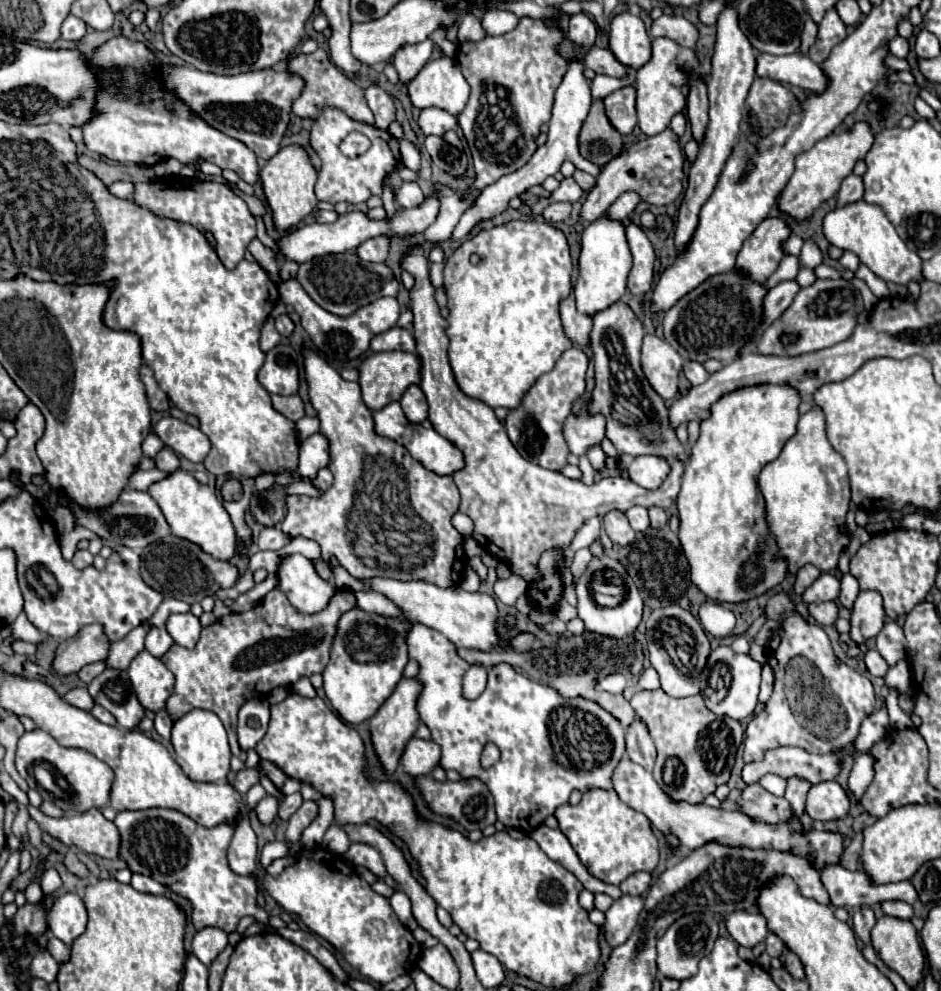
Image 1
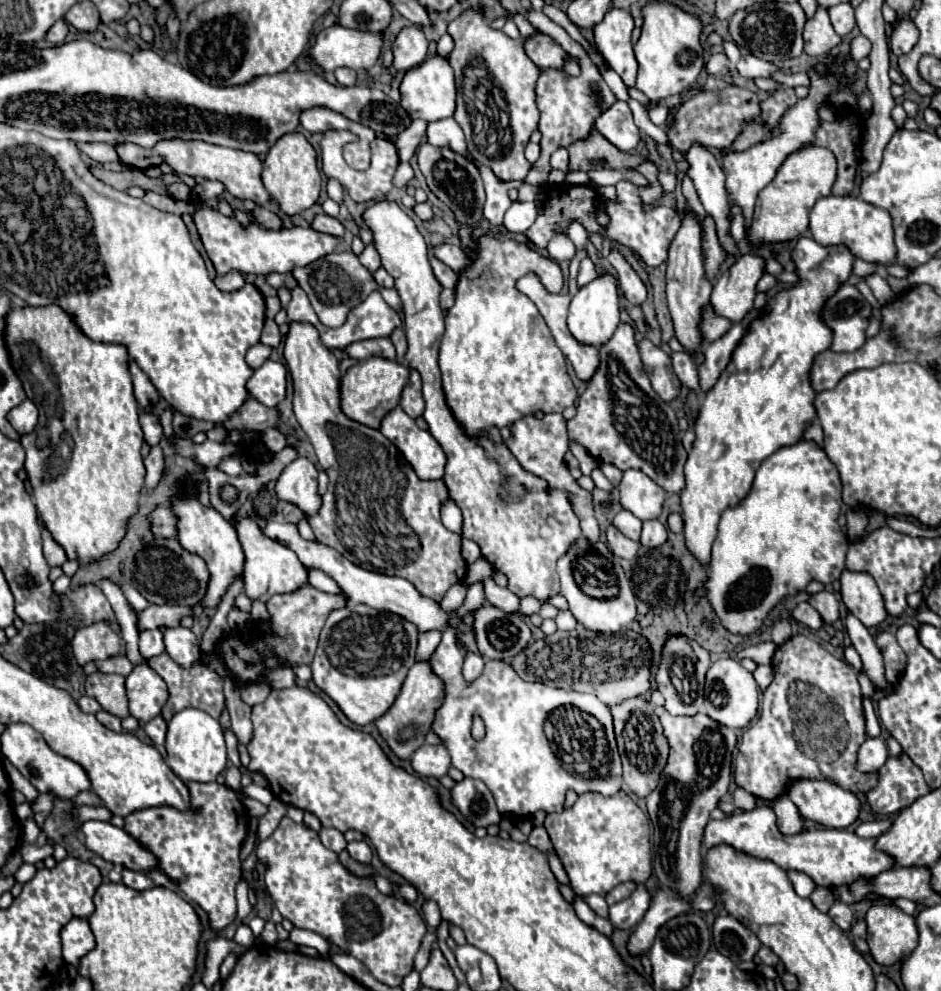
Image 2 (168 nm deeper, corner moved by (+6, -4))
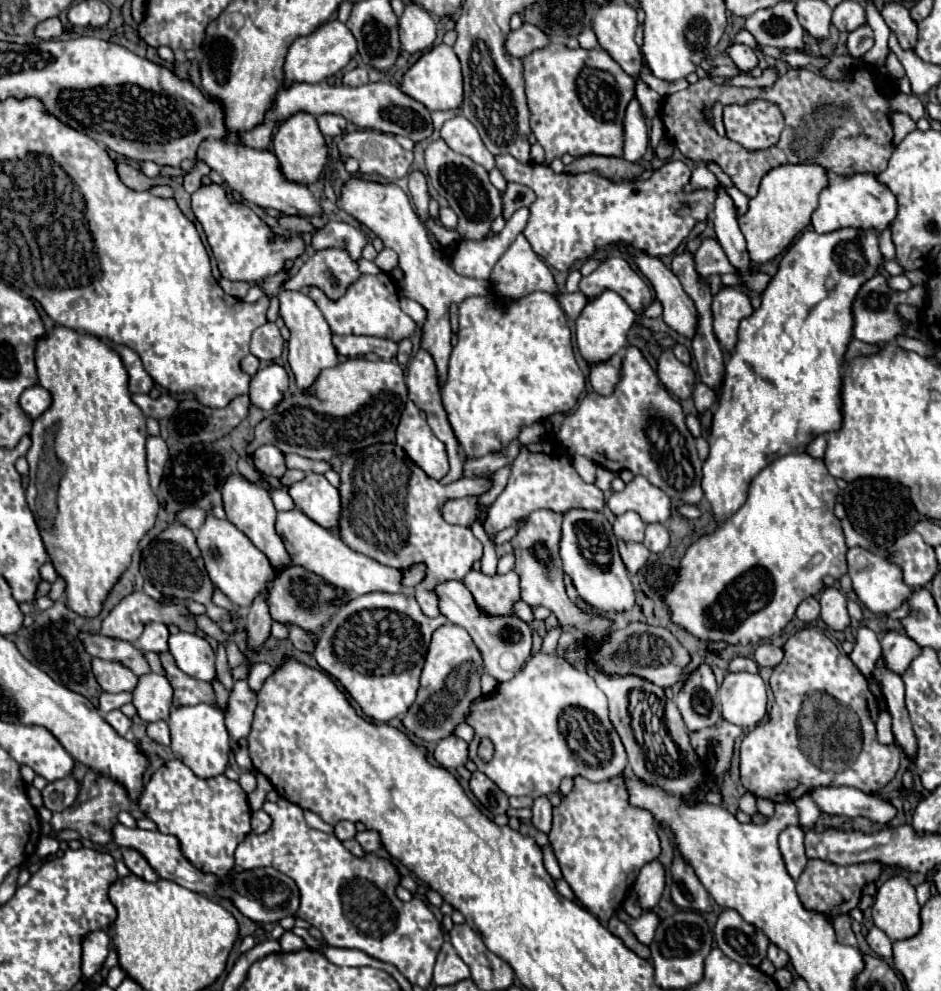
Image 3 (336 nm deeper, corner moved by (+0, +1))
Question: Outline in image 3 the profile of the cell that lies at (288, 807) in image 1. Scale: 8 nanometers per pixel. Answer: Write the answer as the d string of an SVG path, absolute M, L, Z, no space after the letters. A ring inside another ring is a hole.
M258 810L258 812L252 814L250 826L252 826L252 832L254 834L264 834L272 826L272 820L270 820L270 816L264 810Z

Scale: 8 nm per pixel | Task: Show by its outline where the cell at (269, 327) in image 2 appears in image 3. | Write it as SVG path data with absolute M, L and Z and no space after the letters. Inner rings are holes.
M266 322L264 326L256 328L250 342L250 352L264 362L272 362L282 356L284 340L280 336L280 330L274 322Z

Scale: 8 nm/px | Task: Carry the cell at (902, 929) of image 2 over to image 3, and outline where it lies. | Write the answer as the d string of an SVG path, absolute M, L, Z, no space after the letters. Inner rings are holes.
M892 876L878 888L872 906L872 918L890 940L904 940L918 934L920 904L908 878Z

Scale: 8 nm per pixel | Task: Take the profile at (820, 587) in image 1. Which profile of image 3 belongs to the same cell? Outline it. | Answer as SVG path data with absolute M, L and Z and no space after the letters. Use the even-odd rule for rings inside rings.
M826 588L820 594L820 618L832 630L846 630L850 626L850 616L846 610L846 596L838 588Z

